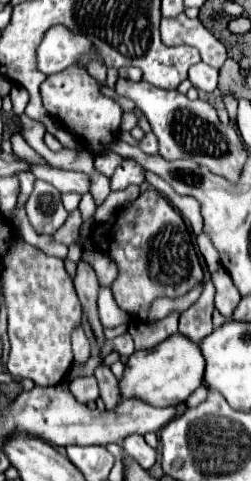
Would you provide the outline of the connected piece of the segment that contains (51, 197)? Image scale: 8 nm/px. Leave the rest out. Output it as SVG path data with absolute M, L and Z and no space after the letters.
M35 181L33 193L25 205L27 217L35 233L39 235L51 235L55 233L67 219L67 211L63 209L61 203L61 193L45 183L45 181Z

